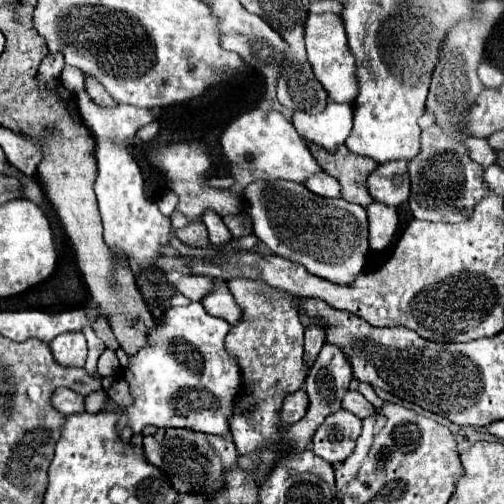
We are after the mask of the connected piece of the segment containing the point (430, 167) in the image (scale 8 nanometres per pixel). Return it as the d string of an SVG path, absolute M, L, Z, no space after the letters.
M433 124L422 131L422 149L410 161L410 209L416 219L460 223L470 219L476 203L488 195L488 187L482 183L484 167L474 163L466 155L466 147L452 135Z

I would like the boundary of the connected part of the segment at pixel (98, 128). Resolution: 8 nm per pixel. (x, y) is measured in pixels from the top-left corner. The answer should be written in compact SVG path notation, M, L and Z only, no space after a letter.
M82 91L82 95L78 95L76 101L86 127L94 133L98 143L98 177L94 183L94 191L104 223L104 239L118 261L126 259L132 267L148 269L152 267L154 257L158 257L158 247L170 243L174 229L170 217L162 215L157 203L144 195L144 179L138 163L132 159L128 151L128 141L134 139L140 127L156 121L160 109L140 109L134 105L116 105L114 109L106 109L94 105L86 91Z

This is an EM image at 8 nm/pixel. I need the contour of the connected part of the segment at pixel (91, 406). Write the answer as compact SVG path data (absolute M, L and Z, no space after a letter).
M99 390L85 397L85 411L88 413L97 413L100 411L108 398L108 394L104 390Z

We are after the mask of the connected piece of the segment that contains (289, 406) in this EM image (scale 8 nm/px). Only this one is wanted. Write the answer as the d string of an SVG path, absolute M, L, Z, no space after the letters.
M304 389L288 395L284 399L282 409L280 409L282 425L292 425L292 423L300 421L304 417L304 413L306 413L306 407L308 407L308 399L306 399L306 391Z

